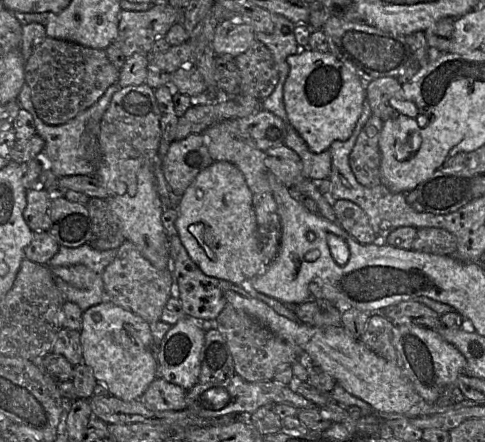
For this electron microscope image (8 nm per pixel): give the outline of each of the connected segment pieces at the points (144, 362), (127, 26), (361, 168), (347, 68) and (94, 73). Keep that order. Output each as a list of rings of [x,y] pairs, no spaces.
[[[104,301],[83,311],[79,332],[83,363],[92,369],[95,378],[105,385],[110,396],[124,401],[137,400],[158,377],[150,324],[132,311]]]
[[[154,2],[146,11],[123,10],[119,15],[118,35],[112,43],[126,58],[135,53],[149,56],[155,40],[181,22],[182,11],[167,2]]]
[[[371,114],[349,155],[349,165],[357,181],[366,187],[382,184],[379,138],[383,121]]]
[[[308,47],[286,58],[289,73],[283,86],[283,101],[287,121],[306,142],[314,153],[329,149],[334,141],[344,141],[351,137],[360,118],[366,100],[366,83],[350,63],[344,63],[333,54],[312,51]]]
[[[48,36],[25,62],[24,73],[36,112],[51,126],[63,125],[90,108],[119,79],[119,69],[110,62],[104,49]]]

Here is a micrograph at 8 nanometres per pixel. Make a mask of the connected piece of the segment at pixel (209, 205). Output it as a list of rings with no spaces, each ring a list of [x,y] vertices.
[[[218,161],[202,170],[178,198],[176,209],[177,236],[204,274],[242,286],[263,271],[265,262],[258,241],[252,195],[234,164]]]

